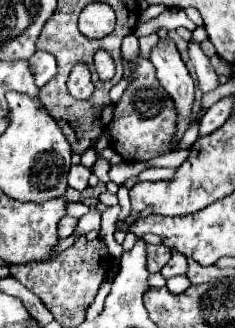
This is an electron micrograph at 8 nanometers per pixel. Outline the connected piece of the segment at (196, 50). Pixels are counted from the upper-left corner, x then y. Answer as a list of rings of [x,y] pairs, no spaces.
[[[189,42],[189,56],[191,56],[191,62],[193,62],[193,66],[195,66],[195,74],[197,74],[201,92],[207,94],[207,92],[215,90],[217,84],[219,84],[219,82],[217,82],[217,74],[215,74],[215,70],[211,68],[209,58],[201,52],[199,44]]]

